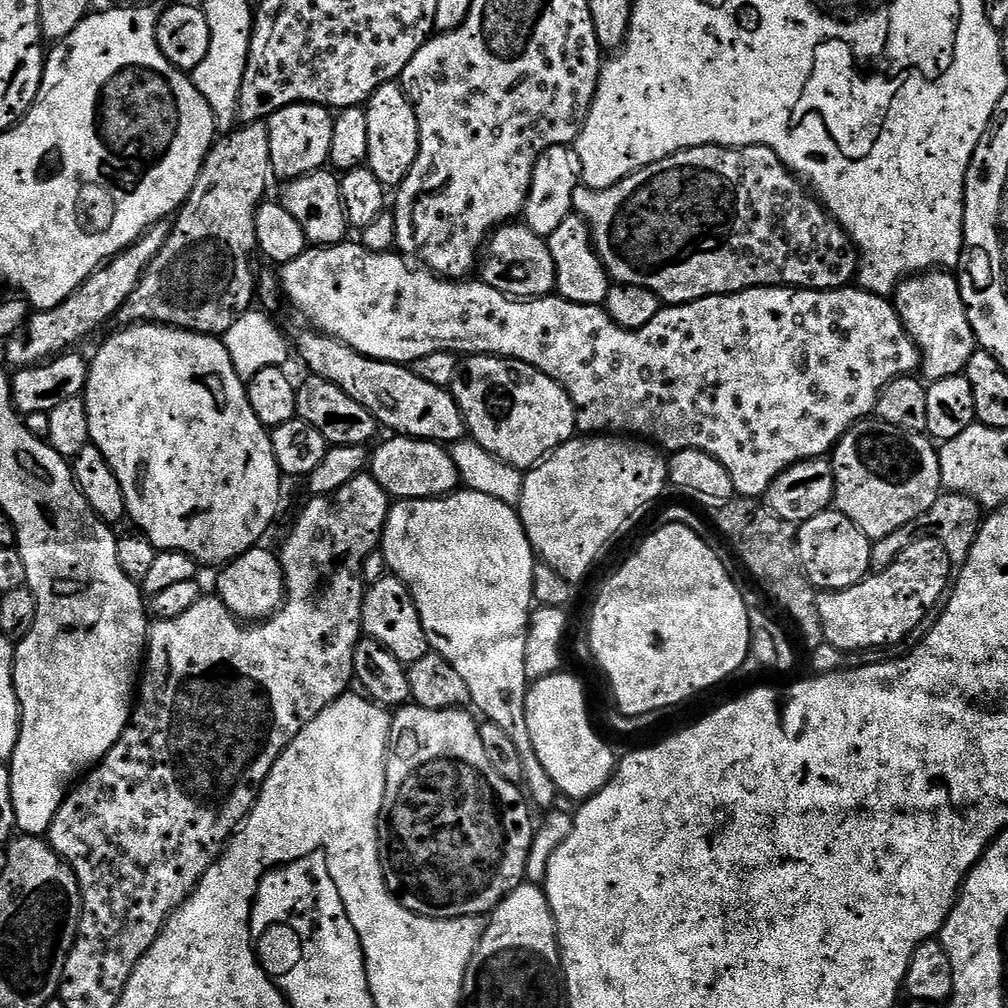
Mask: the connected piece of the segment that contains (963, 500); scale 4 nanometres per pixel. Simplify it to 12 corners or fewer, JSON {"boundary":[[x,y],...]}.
{"boundary":[[942,494],[917,520],[873,543],[872,568],[886,570],[915,540],[942,542],[953,565],[969,563],[980,505]]}

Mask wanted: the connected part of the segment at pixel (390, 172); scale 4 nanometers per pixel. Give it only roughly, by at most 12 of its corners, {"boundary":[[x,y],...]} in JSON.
{"boundary":[[399,83],[364,108],[367,168],[395,190],[420,149],[418,118]]}

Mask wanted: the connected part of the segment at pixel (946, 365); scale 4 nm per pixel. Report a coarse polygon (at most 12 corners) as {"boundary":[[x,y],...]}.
{"boundary":[[905,278],[894,303],[925,381],[958,376],[978,345],[959,279]]}

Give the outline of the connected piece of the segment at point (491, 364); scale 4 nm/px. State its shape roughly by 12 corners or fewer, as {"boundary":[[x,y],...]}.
{"boundary":[[469,356],[450,391],[471,439],[535,468],[577,406],[521,360]]}

